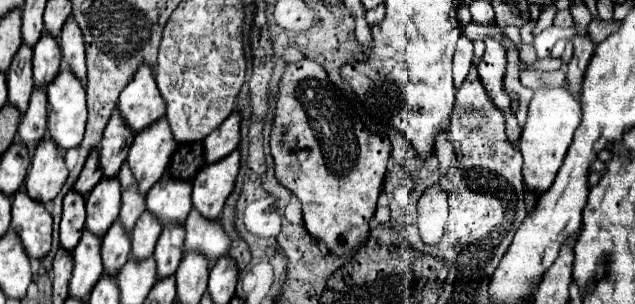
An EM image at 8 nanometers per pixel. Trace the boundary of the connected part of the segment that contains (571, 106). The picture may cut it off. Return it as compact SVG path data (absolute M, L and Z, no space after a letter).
M536 88L534 96L528 106L528 118L522 128L520 136L520 152L524 156L524 184L530 190L546 192L546 188L554 182L564 156L568 152L568 146L572 144L574 130L578 128L582 120L582 110L578 98L574 98L564 88Z

